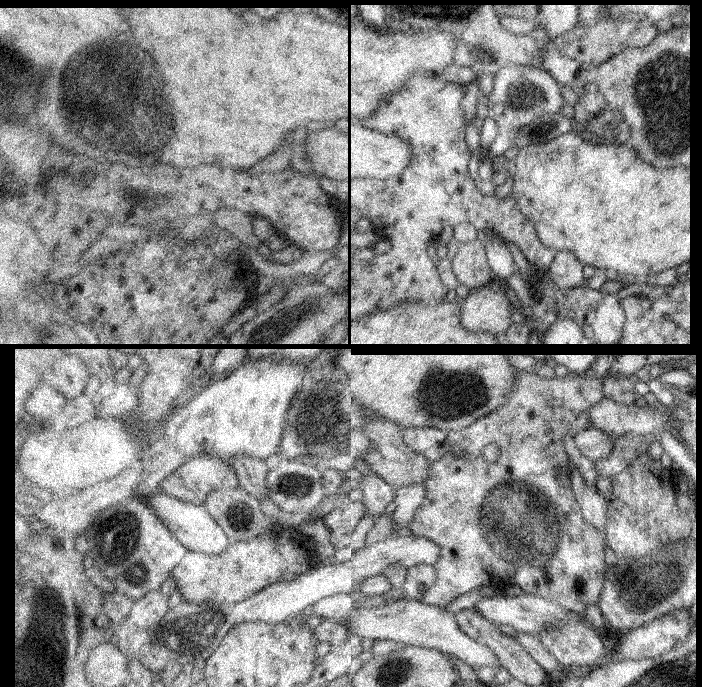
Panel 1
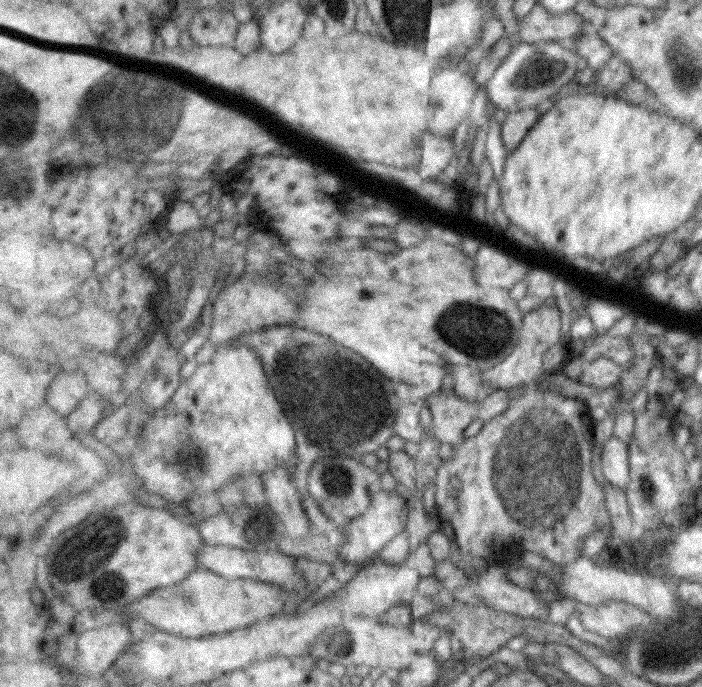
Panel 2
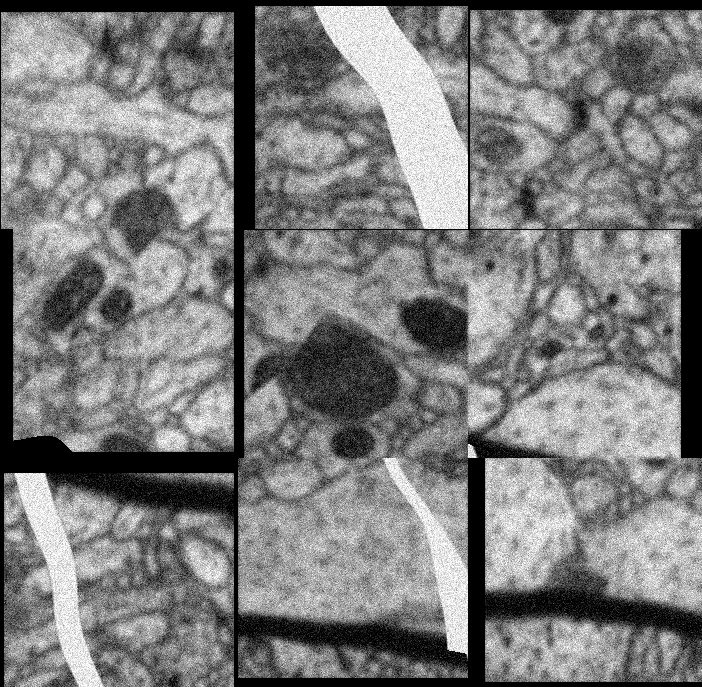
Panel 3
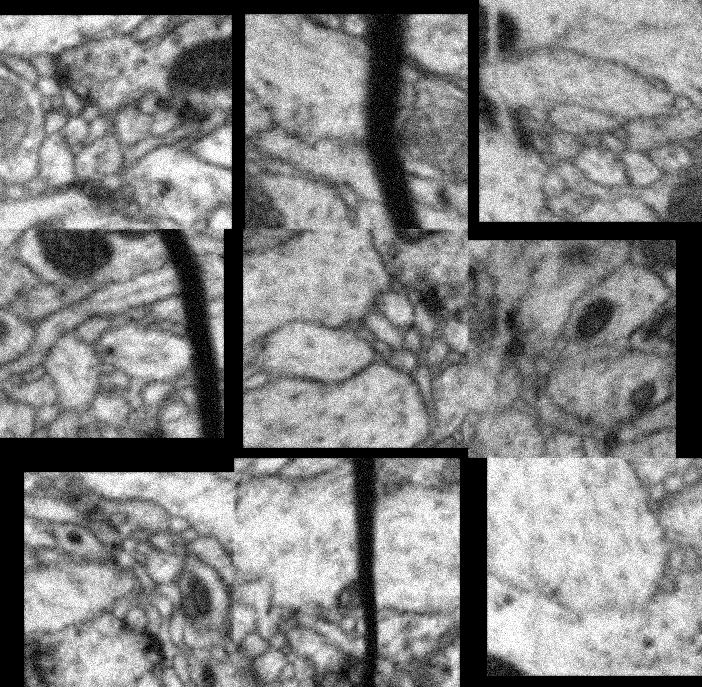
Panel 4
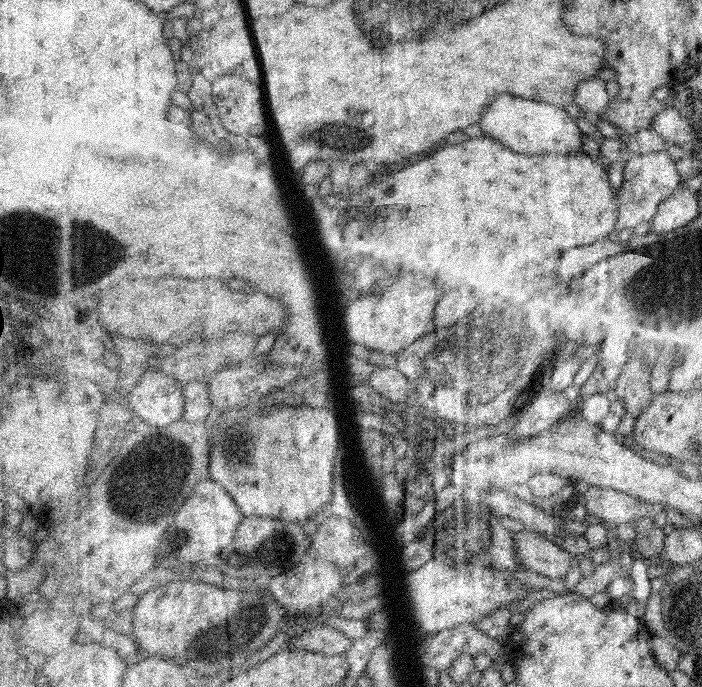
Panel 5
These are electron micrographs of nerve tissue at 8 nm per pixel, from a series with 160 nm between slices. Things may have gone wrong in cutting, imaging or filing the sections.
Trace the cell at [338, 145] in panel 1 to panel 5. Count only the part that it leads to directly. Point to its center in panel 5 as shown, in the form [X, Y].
[531, 128]

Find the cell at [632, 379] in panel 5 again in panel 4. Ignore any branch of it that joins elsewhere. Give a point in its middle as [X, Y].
[133, 124]

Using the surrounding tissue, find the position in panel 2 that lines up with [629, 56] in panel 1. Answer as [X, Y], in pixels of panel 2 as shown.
[639, 5]

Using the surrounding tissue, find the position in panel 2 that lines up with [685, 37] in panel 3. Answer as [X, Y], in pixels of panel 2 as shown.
[467, 458]

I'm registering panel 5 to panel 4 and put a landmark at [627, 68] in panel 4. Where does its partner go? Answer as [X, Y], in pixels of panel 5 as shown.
[209, 280]

